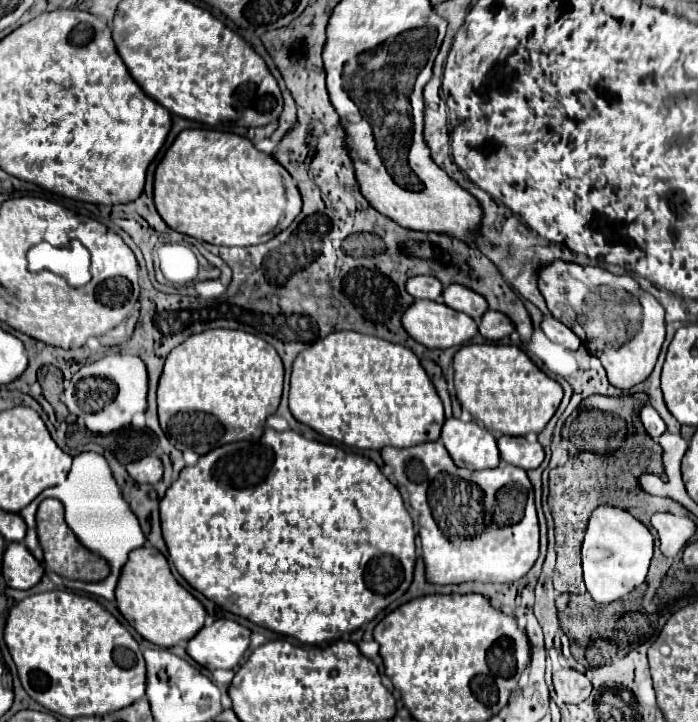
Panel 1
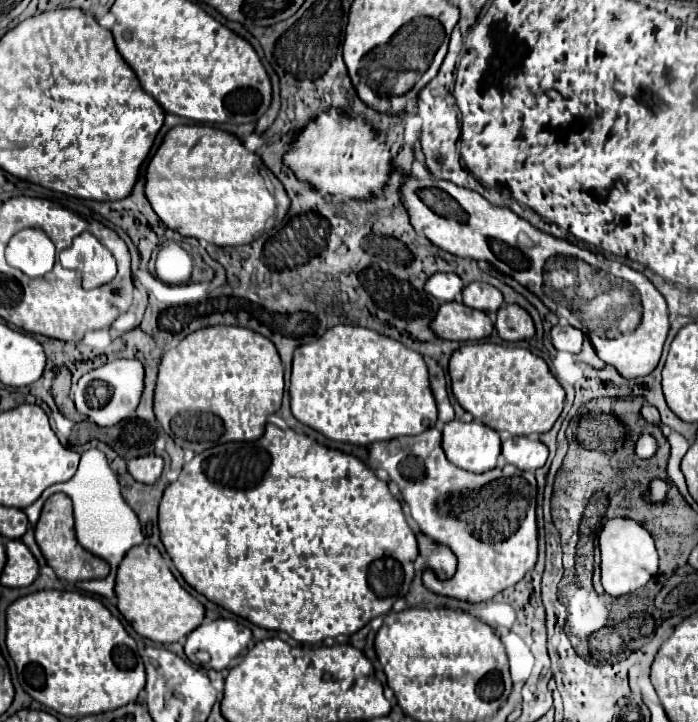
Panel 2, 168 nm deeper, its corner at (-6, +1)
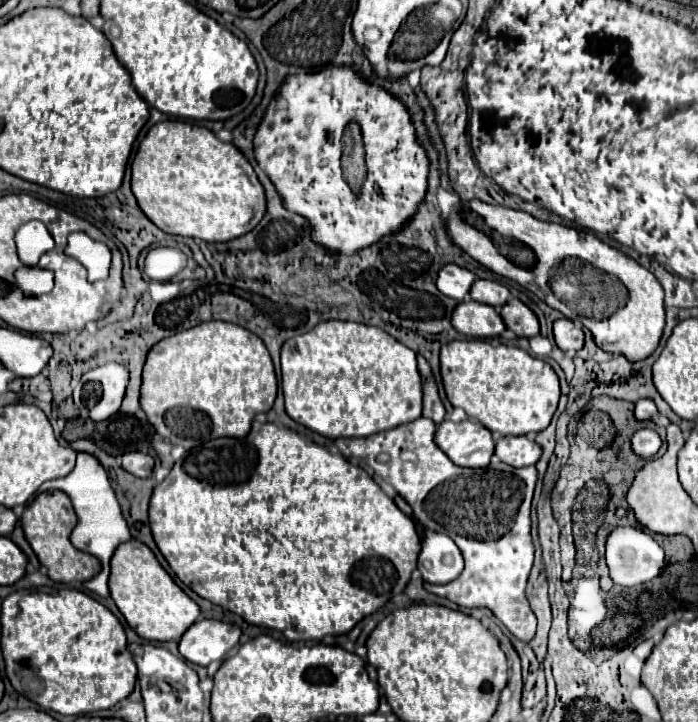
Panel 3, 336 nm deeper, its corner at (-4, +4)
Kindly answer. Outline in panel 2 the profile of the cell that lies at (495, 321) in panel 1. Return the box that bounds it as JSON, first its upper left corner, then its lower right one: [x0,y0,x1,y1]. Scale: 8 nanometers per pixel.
[495,304,535,342]

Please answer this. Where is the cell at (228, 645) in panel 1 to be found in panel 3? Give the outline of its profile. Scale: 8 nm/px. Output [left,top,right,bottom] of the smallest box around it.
[179,619,241,667]

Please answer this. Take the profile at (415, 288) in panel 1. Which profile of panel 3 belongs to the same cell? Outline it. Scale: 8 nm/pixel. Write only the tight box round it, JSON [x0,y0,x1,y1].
[437,265,477,301]

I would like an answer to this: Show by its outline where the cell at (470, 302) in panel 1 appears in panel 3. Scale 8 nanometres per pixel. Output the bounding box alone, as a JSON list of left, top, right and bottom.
[471,279,509,307]

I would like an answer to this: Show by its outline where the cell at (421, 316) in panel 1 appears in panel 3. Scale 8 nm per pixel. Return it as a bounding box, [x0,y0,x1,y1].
[453,301,505,337]

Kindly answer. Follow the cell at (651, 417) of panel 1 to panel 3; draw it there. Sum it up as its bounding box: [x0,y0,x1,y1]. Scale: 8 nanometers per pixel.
[635,399,669,427]

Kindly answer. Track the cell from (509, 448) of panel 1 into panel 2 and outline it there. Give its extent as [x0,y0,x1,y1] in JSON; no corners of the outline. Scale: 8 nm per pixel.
[501,436,547,470]

